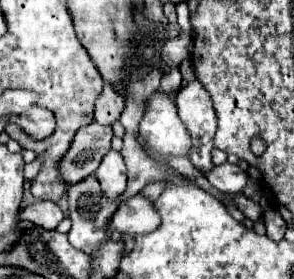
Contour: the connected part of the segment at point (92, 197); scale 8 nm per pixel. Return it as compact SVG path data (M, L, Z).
M94 175L82 179L80 183L72 185L68 189L68 205L70 205L70 221L72 221L72 229L68 231L68 239L70 243L84 251L84 253L92 253L94 249L98 249L98 245L104 245L108 241L108 225L110 225L110 217L116 213L118 205L124 201L122 197L118 199L108 199L102 189L100 183Z

